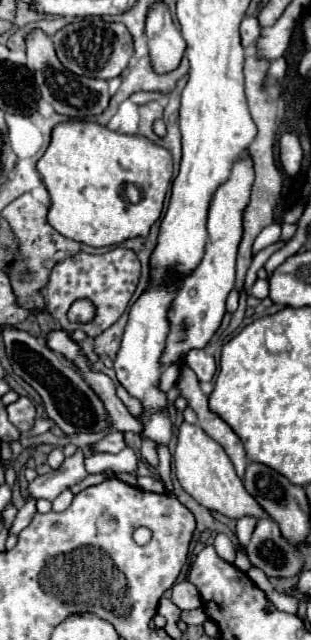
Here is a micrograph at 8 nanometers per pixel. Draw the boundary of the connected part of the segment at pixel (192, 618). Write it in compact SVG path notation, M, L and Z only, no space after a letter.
M197 608L197 610L181 612L181 620L185 624L205 624L209 620L209 616L207 616L207 612L203 608Z

